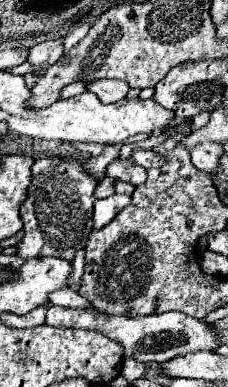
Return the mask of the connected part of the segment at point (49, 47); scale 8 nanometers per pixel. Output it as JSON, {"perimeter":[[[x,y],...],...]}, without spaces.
{"perimeter":[[[50,39],[50,41],[44,41],[44,43],[36,45],[36,47],[30,47],[28,61],[30,61],[34,67],[46,69],[46,67],[50,67],[52,63],[56,63],[62,53],[64,53],[62,41],[60,41],[60,39]]]}

